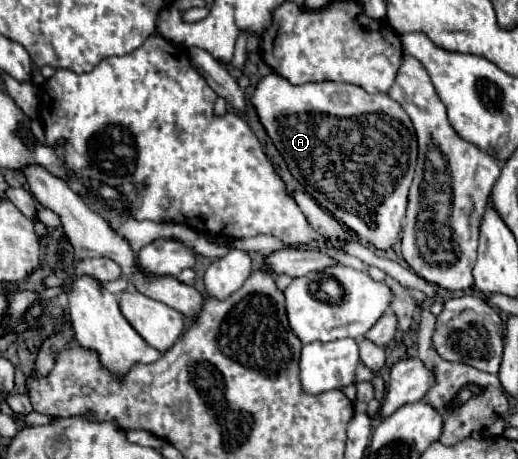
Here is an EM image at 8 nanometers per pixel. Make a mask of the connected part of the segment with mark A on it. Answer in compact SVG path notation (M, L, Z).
M269 73L257 81L251 105L269 139L285 159L291 175L305 187L305 191L335 219L357 233L363 243L387 251L397 241L405 217L407 191L417 165L417 137L405 109L387 93L369 95L359 85L321 81L297 87L277 73Z

